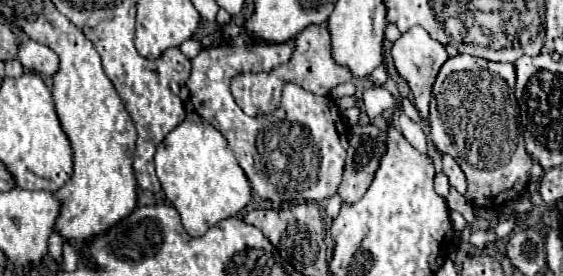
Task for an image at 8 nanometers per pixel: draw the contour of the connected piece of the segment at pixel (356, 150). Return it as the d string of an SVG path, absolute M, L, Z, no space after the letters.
M355 125L349 137L343 181L337 189L343 203L355 203L373 181L377 163L385 153L383 131L375 125Z

